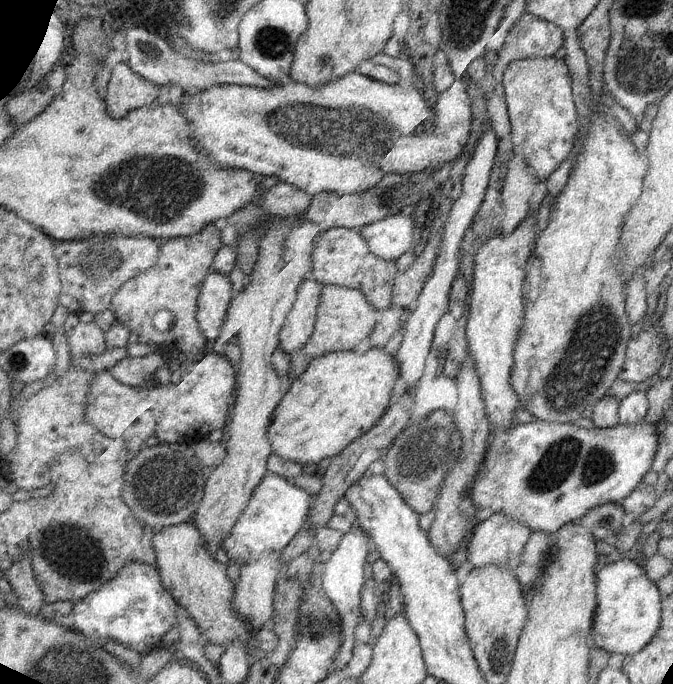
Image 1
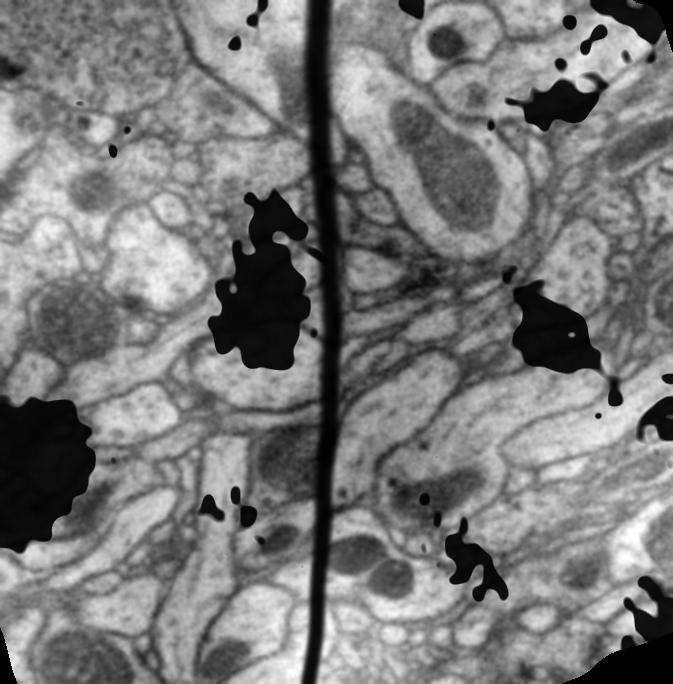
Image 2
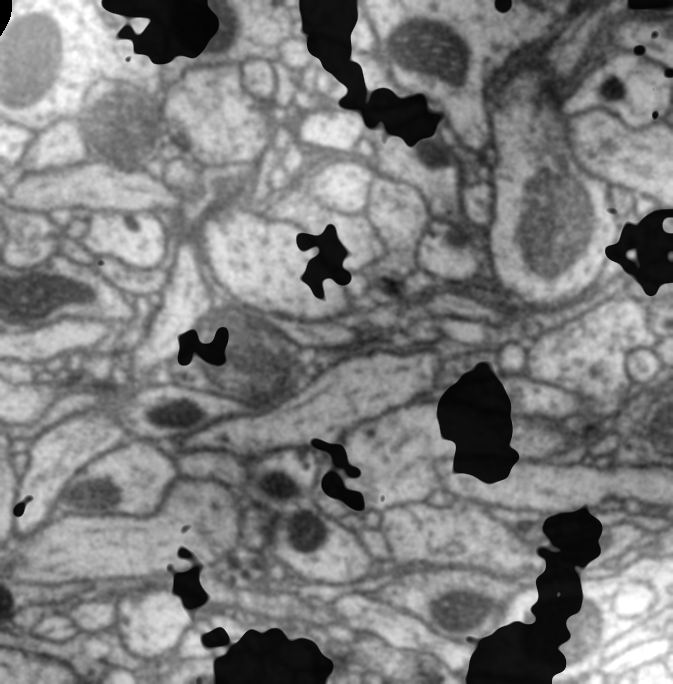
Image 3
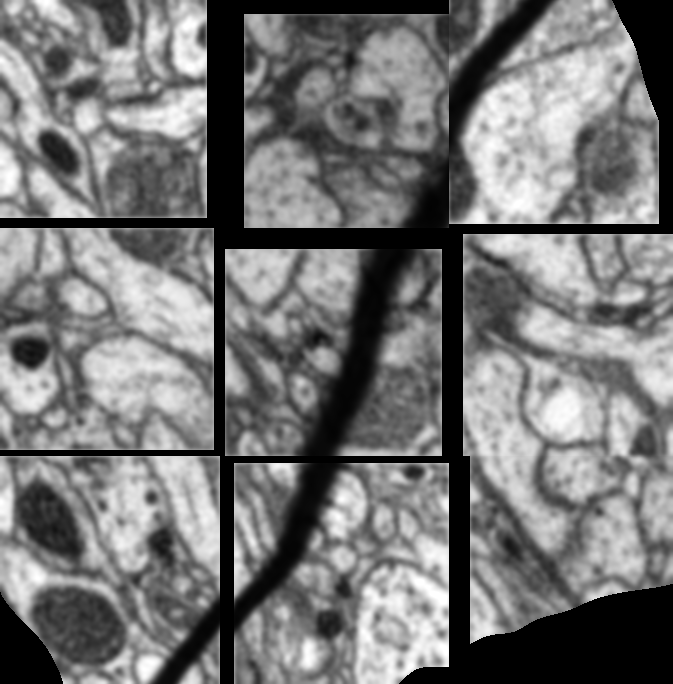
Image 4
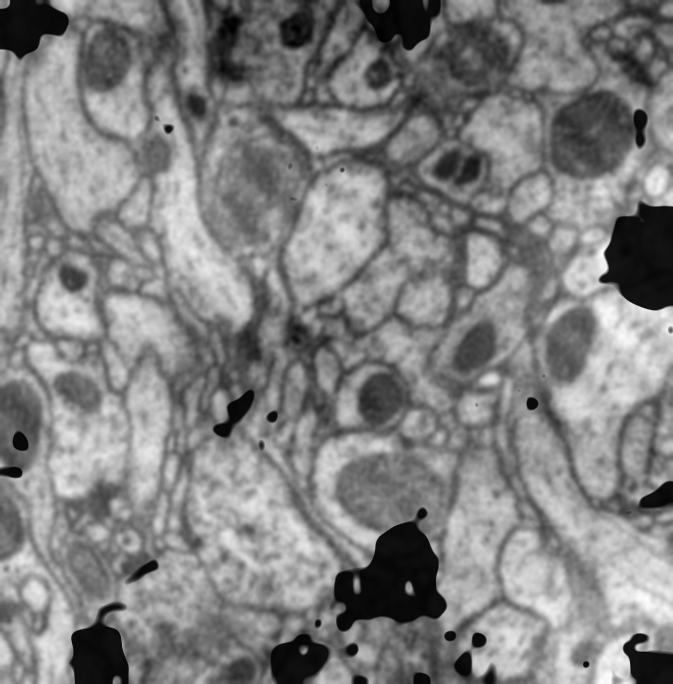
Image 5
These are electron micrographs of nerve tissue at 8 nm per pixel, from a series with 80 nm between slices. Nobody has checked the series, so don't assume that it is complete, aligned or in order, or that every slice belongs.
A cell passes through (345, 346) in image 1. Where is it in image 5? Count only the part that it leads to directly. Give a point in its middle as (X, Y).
(414, 248)

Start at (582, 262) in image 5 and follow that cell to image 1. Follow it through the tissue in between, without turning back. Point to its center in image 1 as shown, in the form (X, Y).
(92, 270)

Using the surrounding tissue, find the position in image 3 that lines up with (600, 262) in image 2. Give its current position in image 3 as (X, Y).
(628, 352)

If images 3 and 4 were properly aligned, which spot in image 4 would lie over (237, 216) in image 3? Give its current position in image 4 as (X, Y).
(313, 151)

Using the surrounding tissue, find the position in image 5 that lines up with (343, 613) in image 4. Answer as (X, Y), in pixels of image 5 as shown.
(259, 666)

